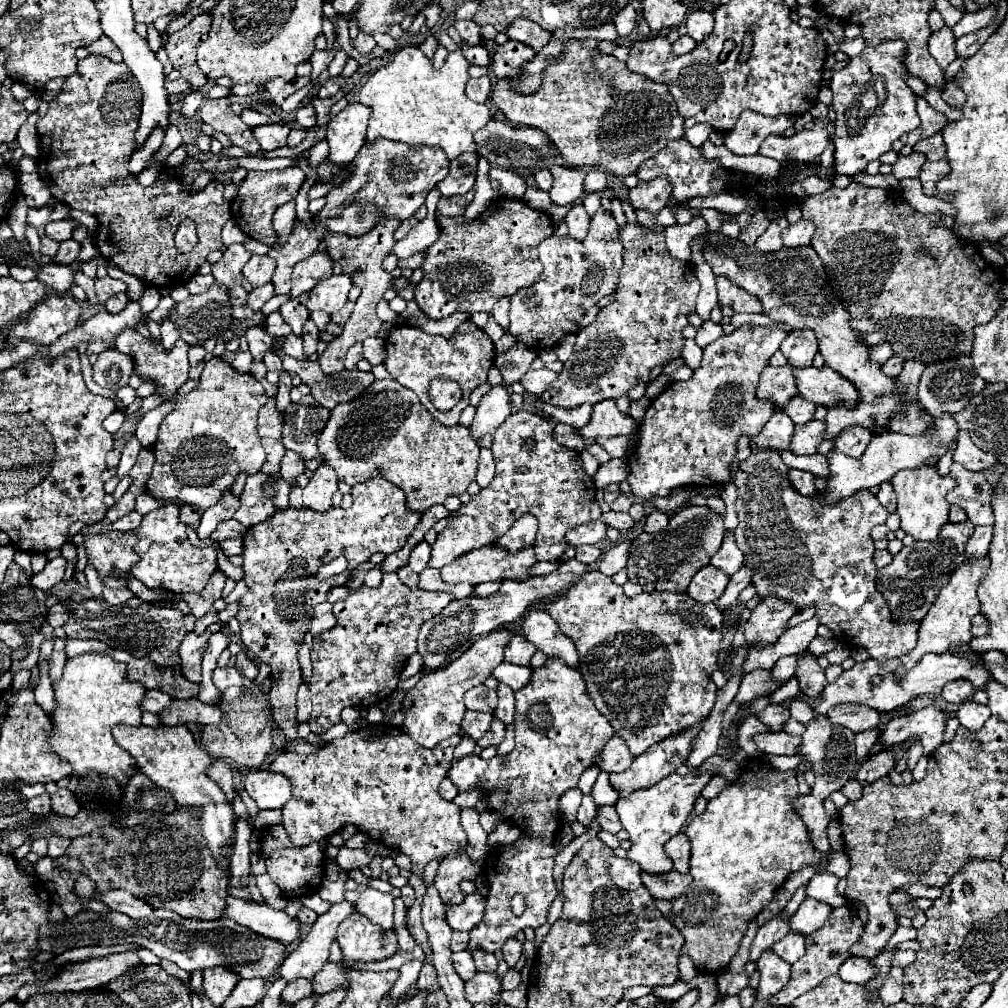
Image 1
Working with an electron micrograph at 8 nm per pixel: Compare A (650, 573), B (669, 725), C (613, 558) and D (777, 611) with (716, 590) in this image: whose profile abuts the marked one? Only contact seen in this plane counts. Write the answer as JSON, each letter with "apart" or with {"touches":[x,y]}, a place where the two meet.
{"A":{"touches":[694,574]},"B":{"touches":[697,601]},"C":"apart","D":"apart"}

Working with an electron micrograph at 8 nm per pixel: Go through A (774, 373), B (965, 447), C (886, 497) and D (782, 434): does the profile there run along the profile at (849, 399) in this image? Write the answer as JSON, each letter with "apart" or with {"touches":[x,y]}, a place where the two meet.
{"A":{"touches":[796,381]},"B":"apart","C":"apart","D":"apart"}

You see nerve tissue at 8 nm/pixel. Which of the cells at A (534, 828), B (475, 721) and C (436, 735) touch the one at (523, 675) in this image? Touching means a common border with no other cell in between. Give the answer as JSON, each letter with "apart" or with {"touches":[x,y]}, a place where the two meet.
{"A":{"touches":[527,683]},"B":"apart","C":{"touches":[496,667]}}

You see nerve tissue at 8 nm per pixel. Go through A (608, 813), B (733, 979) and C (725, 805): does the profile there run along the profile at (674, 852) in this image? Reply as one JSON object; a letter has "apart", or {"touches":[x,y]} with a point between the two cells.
{"A":"apart","B":"apart","C":{"touches":[689,850]}}

